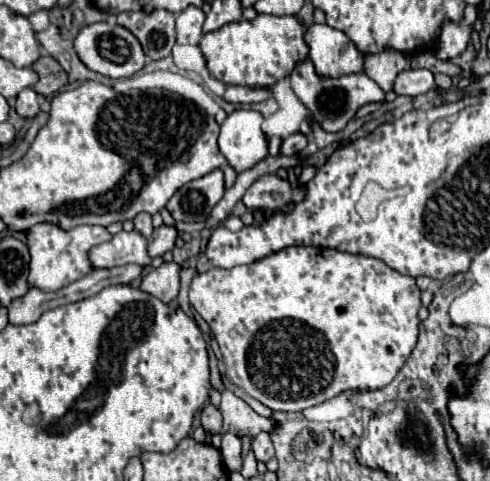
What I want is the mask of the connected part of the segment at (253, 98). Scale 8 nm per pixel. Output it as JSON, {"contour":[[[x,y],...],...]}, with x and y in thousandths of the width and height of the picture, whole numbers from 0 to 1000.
{"contour":[[[463,181],[455,198],[463,214],[492,214],[492,218],[529,214],[549,202],[553,202],[553,189],[533,189],[529,181]]]}

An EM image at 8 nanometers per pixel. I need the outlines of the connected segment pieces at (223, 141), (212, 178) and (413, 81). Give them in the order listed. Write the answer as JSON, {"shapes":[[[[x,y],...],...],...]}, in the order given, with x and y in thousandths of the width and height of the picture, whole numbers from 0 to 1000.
{"shapes":[[[[508,227],[476,231],[451,260],[447,314],[492,360],[545,326],[545,289],[533,272],[537,239]]],[[[439,351],[427,364],[378,380],[341,422],[345,443],[357,459],[418,459],[435,430],[451,418],[459,401],[455,356]]],[[[831,143],[831,148],[818,148],[810,156],[802,189],[810,198],[851,202],[859,193],[871,193],[884,181],[888,181],[888,168],[884,168],[880,148],[871,148],[871,143]]]]}

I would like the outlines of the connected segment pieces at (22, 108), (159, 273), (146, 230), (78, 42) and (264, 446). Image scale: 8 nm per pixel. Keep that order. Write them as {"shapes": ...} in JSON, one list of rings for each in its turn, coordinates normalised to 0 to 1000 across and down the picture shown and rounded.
{"shapes":[[[[55,181],[35,198],[35,214],[31,214],[31,231],[47,243],[47,247],[63,247],[80,235],[80,210],[76,210],[76,193]]],[[[333,547],[324,559],[304,563],[292,576],[284,601],[329,622],[333,630],[345,630],[365,609],[365,551],[361,547]]],[[[280,447],[280,455],[276,455],[276,476],[280,476],[292,493],[304,493],[304,489],[312,484],[308,447]]],[[[190,48],[165,60],[165,69],[153,81],[153,106],[161,123],[186,143],[227,164],[255,164],[271,160],[280,148],[292,143],[300,131],[300,119],[280,85],[280,77],[259,64],[255,56],[243,56],[235,48]]],[[[533,896],[533,900],[516,913],[512,933],[520,938],[520,950],[524,950],[529,958],[549,958],[549,954],[561,946],[553,904],[549,904],[549,900],[541,900],[541,896]]]]}

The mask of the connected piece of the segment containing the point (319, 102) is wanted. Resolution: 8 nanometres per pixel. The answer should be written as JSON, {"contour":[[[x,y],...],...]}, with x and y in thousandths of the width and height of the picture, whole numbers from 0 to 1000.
{"contour":[[[635,127],[610,131],[598,143],[598,156],[590,156],[590,164],[594,164],[598,193],[635,231],[635,247],[643,256],[651,256],[651,264],[667,277],[700,272],[741,218],[782,214],[782,206],[786,206],[786,193],[773,185],[773,177],[745,152],[720,152],[720,156],[700,156],[692,164],[671,164],[671,160],[651,156]]]}

